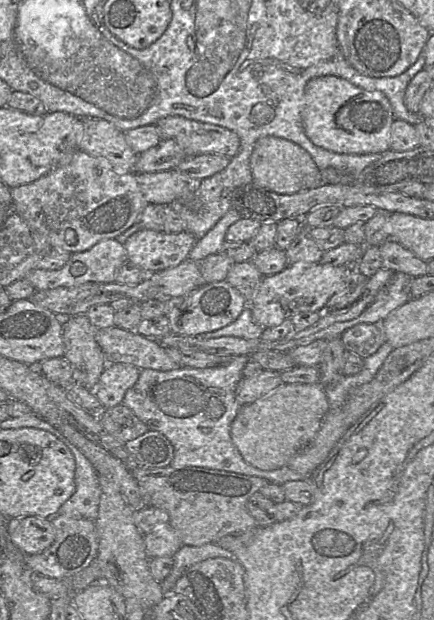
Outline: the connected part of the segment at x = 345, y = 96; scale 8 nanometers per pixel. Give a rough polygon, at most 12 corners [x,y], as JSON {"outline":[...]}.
{"outline":[[337,76],[305,85],[307,137],[329,151],[390,150],[380,91]]}

